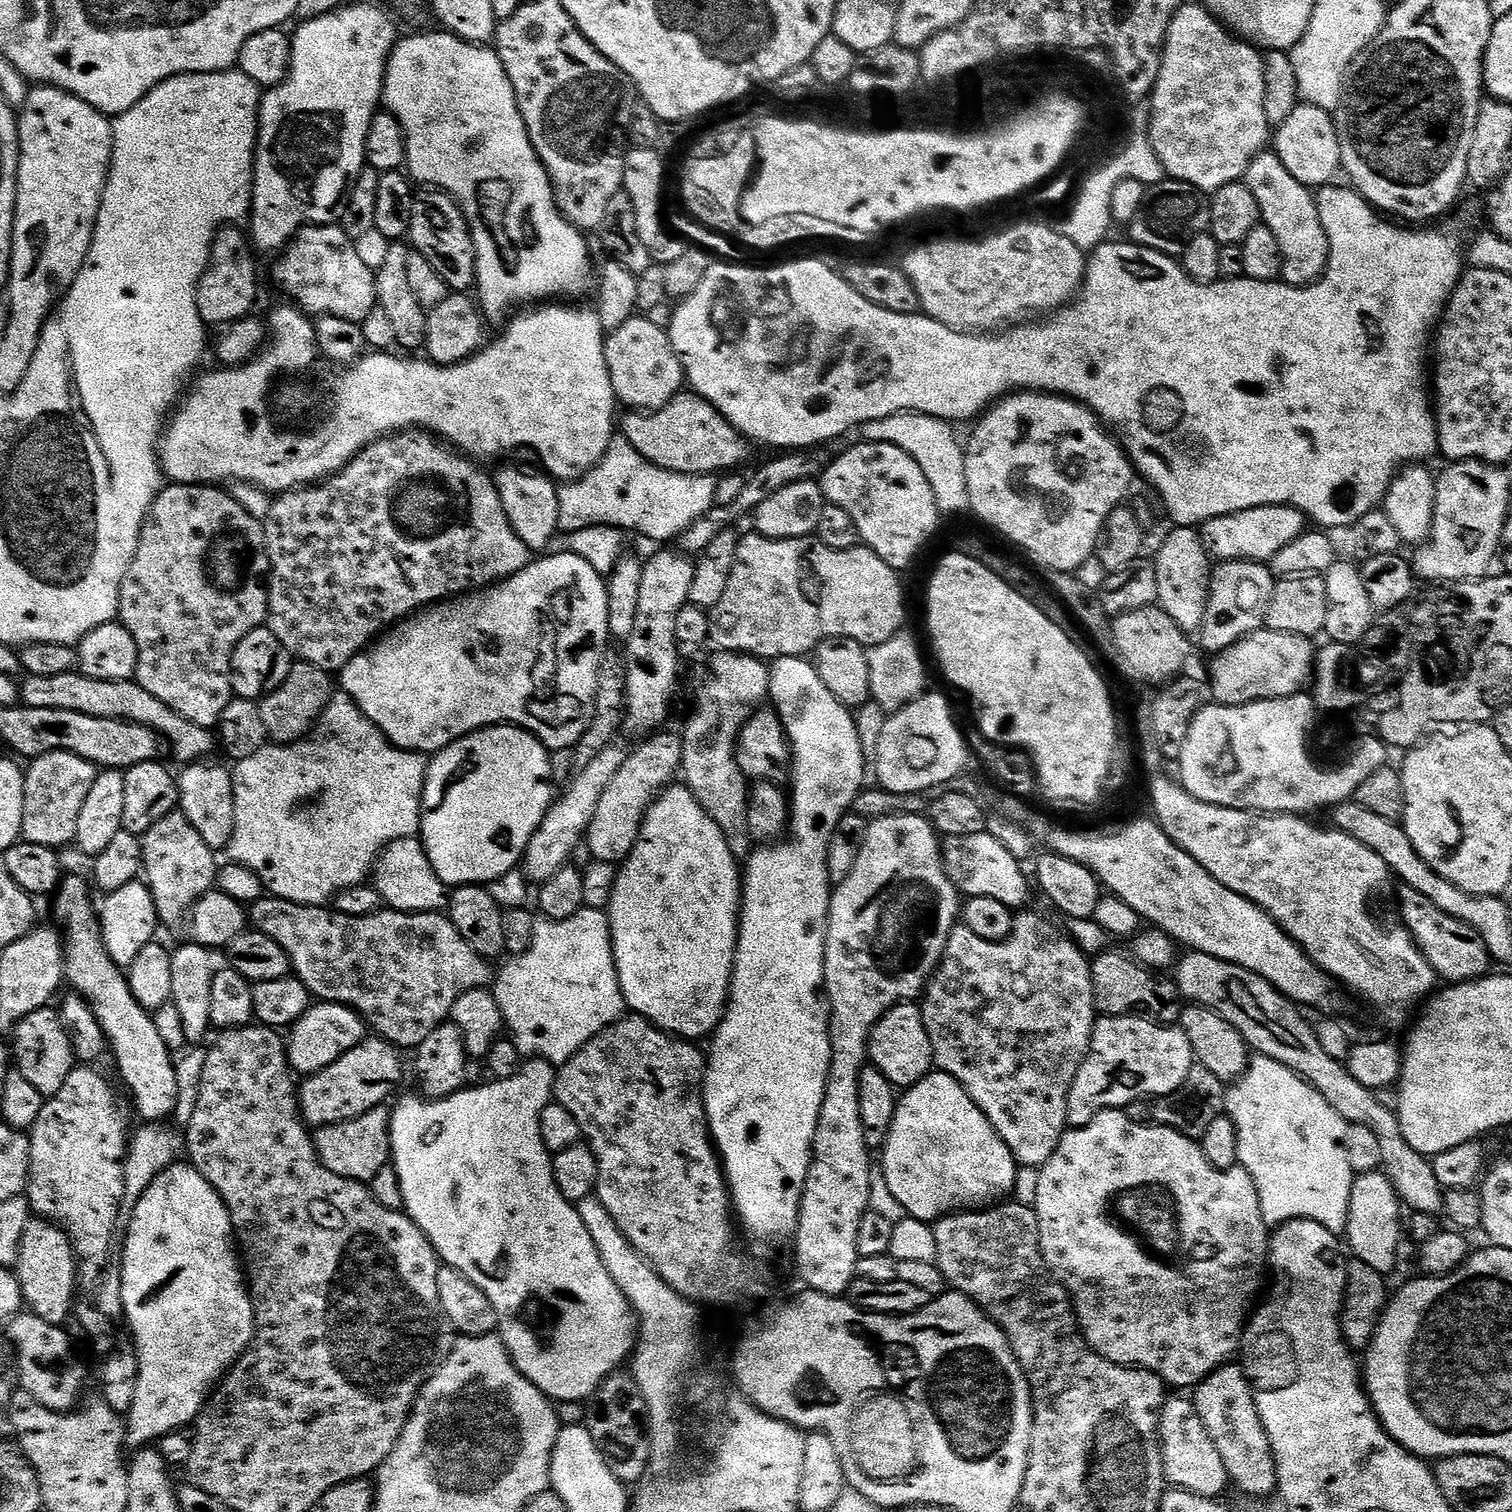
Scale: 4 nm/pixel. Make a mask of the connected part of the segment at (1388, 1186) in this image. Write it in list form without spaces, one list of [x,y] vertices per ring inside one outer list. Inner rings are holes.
[[[1383,1171],[1361,1173],[1353,1179],[1344,1238],[1346,1244],[1348,1240],[1351,1255],[1355,1259],[1366,1262],[1371,1269],[1378,1270],[1383,1276],[1389,1275],[1388,1272],[1393,1270],[1402,1238],[1404,1239],[1404,1218],[1401,1218],[1400,1212],[1402,1213],[1400,1197]]]

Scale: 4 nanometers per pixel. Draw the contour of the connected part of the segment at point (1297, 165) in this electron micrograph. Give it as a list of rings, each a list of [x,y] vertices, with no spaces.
[[[1301,102],[1294,110],[1294,114],[1290,114],[1290,118],[1286,118],[1286,122],[1282,122],[1275,129],[1274,151],[1282,166],[1286,166],[1286,170],[1290,170],[1290,174],[1294,174],[1298,182],[1313,190],[1321,189],[1333,179],[1331,176],[1335,172],[1339,173],[1342,168],[1338,130],[1333,113],[1313,104]]]

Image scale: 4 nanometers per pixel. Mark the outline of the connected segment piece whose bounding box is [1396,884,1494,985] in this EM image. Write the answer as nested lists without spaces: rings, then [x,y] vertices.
[[[1400,884],[1397,887],[1396,900],[1400,903],[1400,916],[1403,927],[1407,928],[1414,942],[1422,950],[1426,962],[1436,972],[1441,981],[1449,985],[1464,984],[1467,980],[1481,980],[1489,975],[1494,961],[1492,955],[1486,950],[1486,942],[1466,922],[1458,922],[1458,918],[1450,918],[1443,910],[1438,910],[1430,898],[1418,894],[1414,886]]]

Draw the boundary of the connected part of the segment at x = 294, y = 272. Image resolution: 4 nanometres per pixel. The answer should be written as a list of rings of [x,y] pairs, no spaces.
[[[339,223],[310,224],[301,228],[275,260],[272,276],[277,286],[309,317],[346,318],[346,322],[359,325],[366,314],[378,306],[376,273],[362,263],[356,242],[341,230]]]

